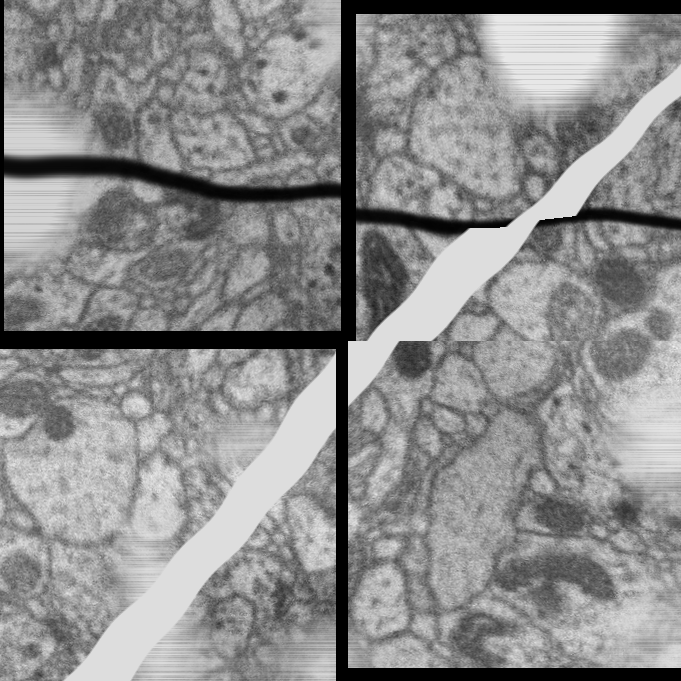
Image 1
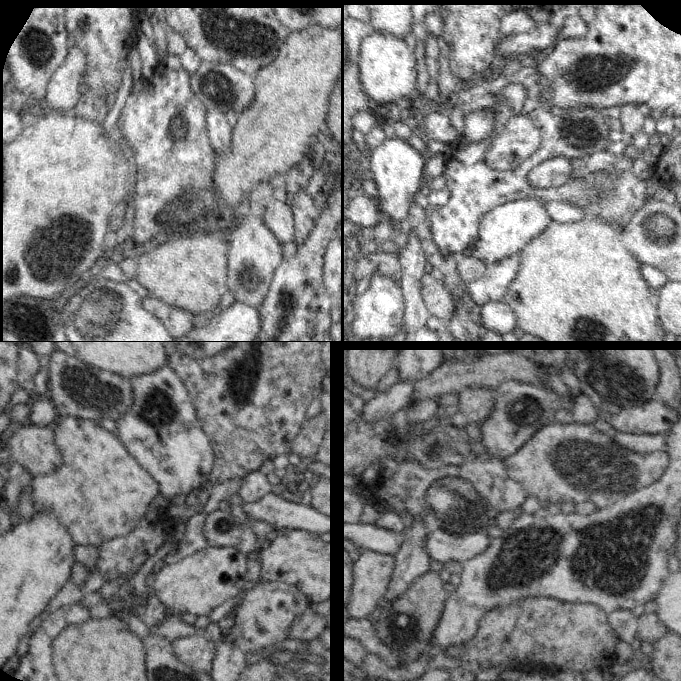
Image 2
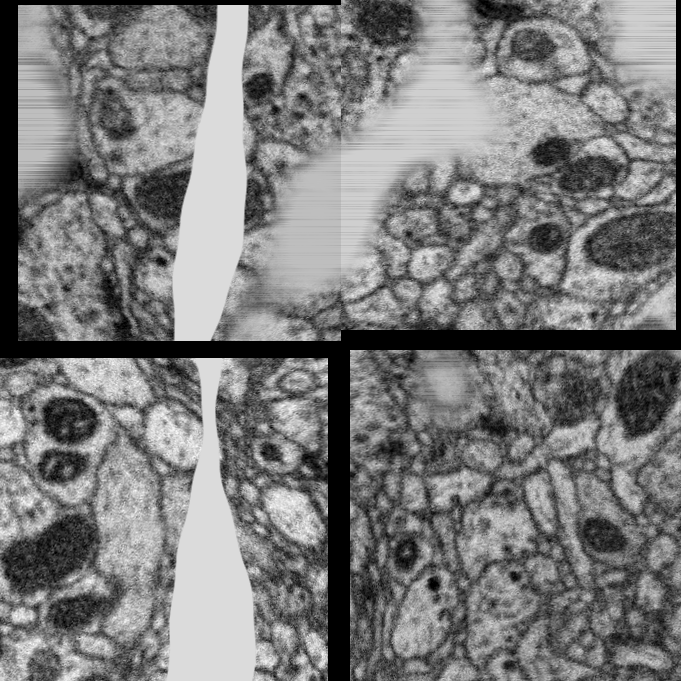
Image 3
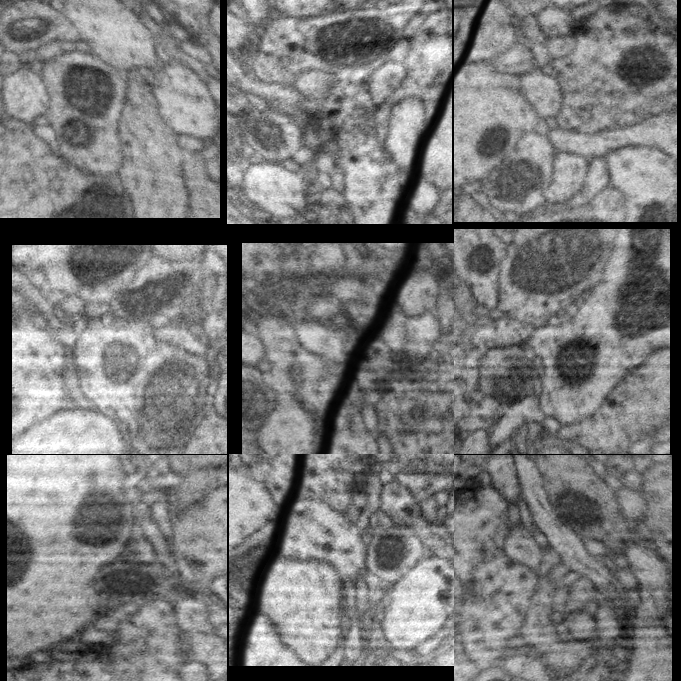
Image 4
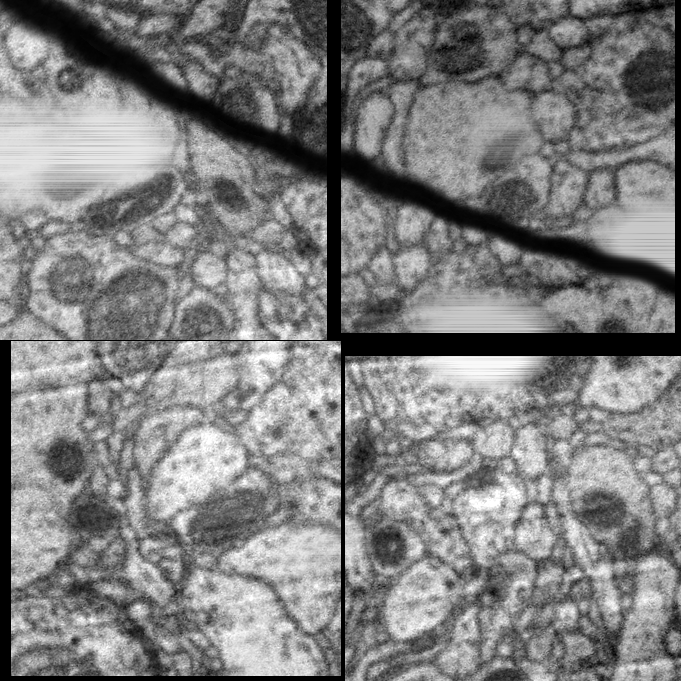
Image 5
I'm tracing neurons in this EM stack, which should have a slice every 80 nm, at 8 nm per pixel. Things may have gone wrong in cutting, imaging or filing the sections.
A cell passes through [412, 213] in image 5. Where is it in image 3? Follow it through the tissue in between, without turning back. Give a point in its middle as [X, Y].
[429, 260]

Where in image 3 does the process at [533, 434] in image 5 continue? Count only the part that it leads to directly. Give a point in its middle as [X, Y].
[537, 494]

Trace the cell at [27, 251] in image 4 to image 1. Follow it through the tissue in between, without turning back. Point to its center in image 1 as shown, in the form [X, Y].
[601, 601]

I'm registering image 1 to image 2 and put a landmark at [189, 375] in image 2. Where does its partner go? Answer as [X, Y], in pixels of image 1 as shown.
[425, 254]

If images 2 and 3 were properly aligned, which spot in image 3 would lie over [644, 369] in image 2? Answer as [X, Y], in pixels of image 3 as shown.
[609, 149]

